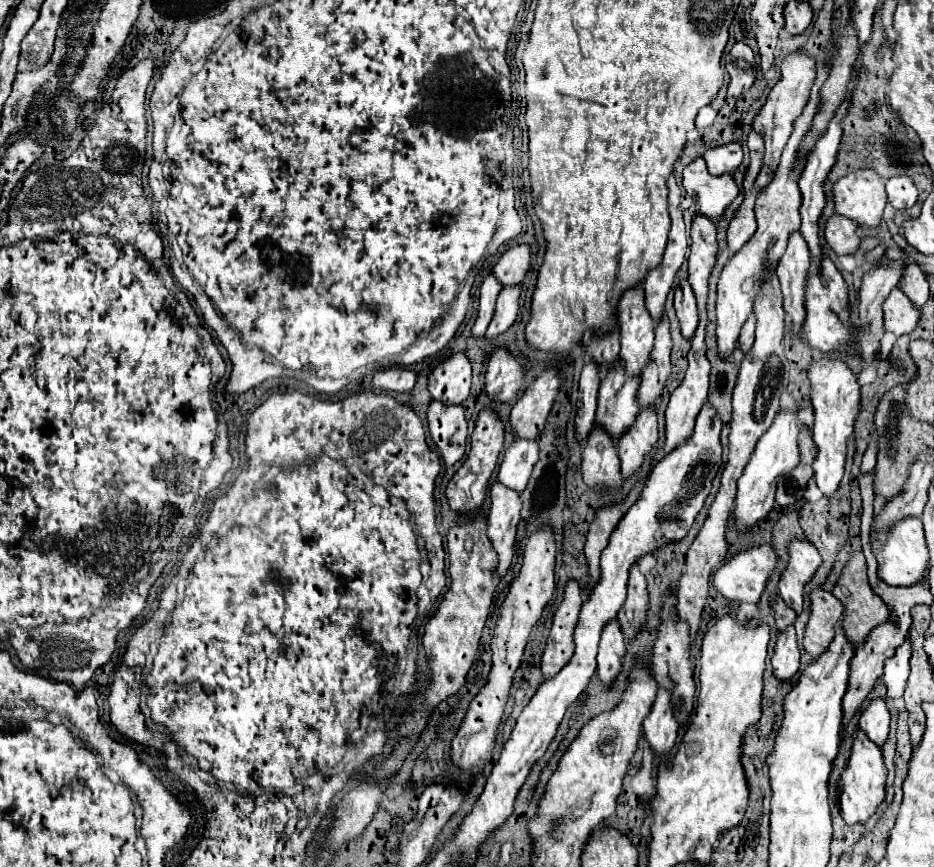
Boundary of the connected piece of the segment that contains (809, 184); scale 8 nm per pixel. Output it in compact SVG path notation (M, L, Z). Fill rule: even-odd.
M846 98L844 104L836 110L836 116L830 120L830 126L828 126L828 130L824 132L824 136L816 142L816 148L814 148L814 152L808 156L808 162L806 162L806 166L804 166L804 170L802 170L800 178L798 178L798 188L800 188L800 192L802 192L802 206L800 206L802 226L800 226L800 232L802 232L802 236L806 238L806 242L808 242L808 246L810 246L810 252L812 252L812 256L814 256L816 260L820 260L820 254L822 254L822 244L820 244L820 240L818 240L818 218L820 218L820 212L822 212L822 208L824 208L824 204L826 204L826 196L824 196L822 182L824 182L824 178L828 176L830 168L832 168L834 162L836 162L836 154L838 154L838 146L840 146L840 138L842 138L840 122L842 122L842 118L844 118L844 114L846 114L846 110L848 110L848 102L850 102L850 100Z

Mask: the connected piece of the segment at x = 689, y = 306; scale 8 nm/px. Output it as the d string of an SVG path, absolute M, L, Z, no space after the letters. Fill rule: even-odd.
M680 278L676 286L676 298L674 298L676 316L682 326L684 338L692 338L694 330L698 326L698 308L696 308L696 296L692 294L692 286L688 278Z

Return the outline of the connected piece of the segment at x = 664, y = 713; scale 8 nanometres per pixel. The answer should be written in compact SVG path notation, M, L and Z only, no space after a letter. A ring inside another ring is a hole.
M660 686L656 692L656 700L650 708L650 714L644 718L646 740L658 754L666 754L676 742L680 724L674 714L676 706L672 702L672 692Z

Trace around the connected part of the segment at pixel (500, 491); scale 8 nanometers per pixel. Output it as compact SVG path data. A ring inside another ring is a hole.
M494 482L490 486L490 498L492 506L488 512L488 538L492 546L498 552L498 574L504 576L512 556L514 556L514 544L516 544L516 526L520 520L520 494L516 490L508 490L502 482Z

